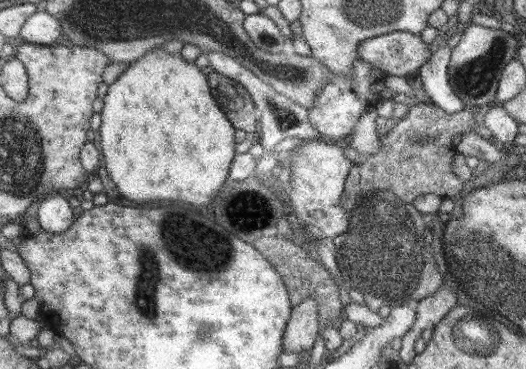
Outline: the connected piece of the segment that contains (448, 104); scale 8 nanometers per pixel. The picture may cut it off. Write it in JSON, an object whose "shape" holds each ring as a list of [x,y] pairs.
{"shape":[[[447,45],[436,50],[417,71],[422,88],[431,102],[447,113],[465,109],[463,102],[453,93],[446,74],[451,50]]]}

